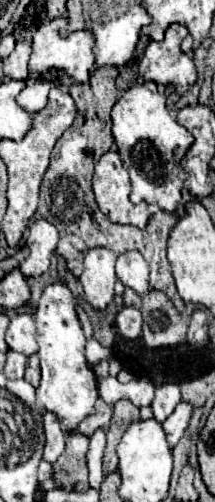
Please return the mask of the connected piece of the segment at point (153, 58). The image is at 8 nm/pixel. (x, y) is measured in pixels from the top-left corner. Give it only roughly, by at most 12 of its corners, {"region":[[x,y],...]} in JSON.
{"region":[[168,26],[138,64],[144,80],[180,88],[196,82],[194,62],[180,50],[188,30]]}

